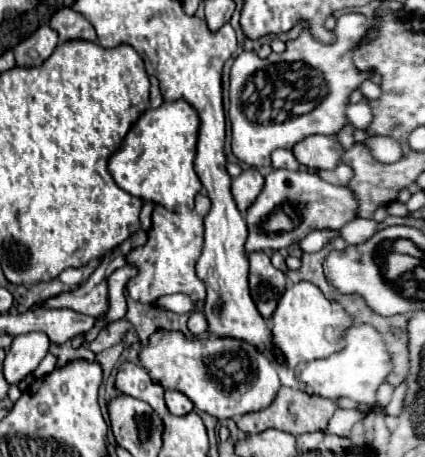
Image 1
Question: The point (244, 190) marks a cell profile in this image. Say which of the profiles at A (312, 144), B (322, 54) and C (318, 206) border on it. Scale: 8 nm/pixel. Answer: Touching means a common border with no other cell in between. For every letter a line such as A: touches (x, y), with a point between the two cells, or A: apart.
A: apart
B: touches (253, 167)
C: touches (258, 194)

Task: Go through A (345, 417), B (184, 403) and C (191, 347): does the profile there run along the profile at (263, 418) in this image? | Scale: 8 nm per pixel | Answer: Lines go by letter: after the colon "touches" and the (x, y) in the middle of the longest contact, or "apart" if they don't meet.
A: touches (331, 417)
B: apart
C: touches (260, 409)

